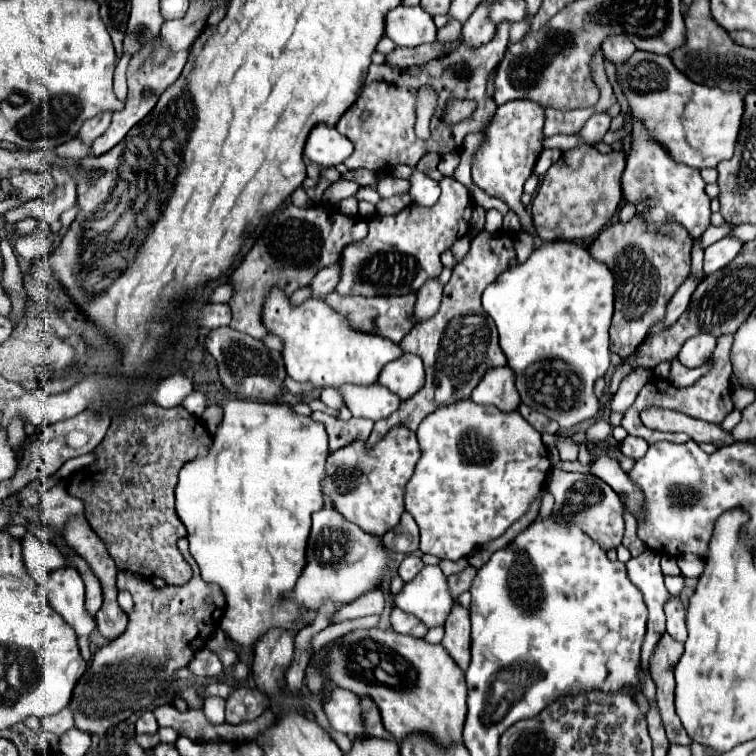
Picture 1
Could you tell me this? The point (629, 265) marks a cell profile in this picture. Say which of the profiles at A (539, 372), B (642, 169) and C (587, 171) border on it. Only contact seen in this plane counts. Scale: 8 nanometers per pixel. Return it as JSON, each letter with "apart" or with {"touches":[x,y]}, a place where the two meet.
{"A":{"touches":[613,291]},"B":{"touches":[667,222]},"C":{"touches":[600,230]}}

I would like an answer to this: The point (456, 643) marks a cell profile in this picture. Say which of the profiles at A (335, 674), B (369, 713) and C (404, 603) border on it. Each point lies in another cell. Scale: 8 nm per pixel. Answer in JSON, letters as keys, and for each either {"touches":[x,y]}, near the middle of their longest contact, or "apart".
{"A":{"touches":[452,658]},"B":"apart","C":{"touches":[448,614]}}

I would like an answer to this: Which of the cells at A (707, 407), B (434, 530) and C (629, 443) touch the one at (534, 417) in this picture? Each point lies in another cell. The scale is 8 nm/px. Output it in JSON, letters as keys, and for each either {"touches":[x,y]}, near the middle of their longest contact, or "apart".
{"A":"apart","B":{"touches":[528,422]},"C":"apart"}

